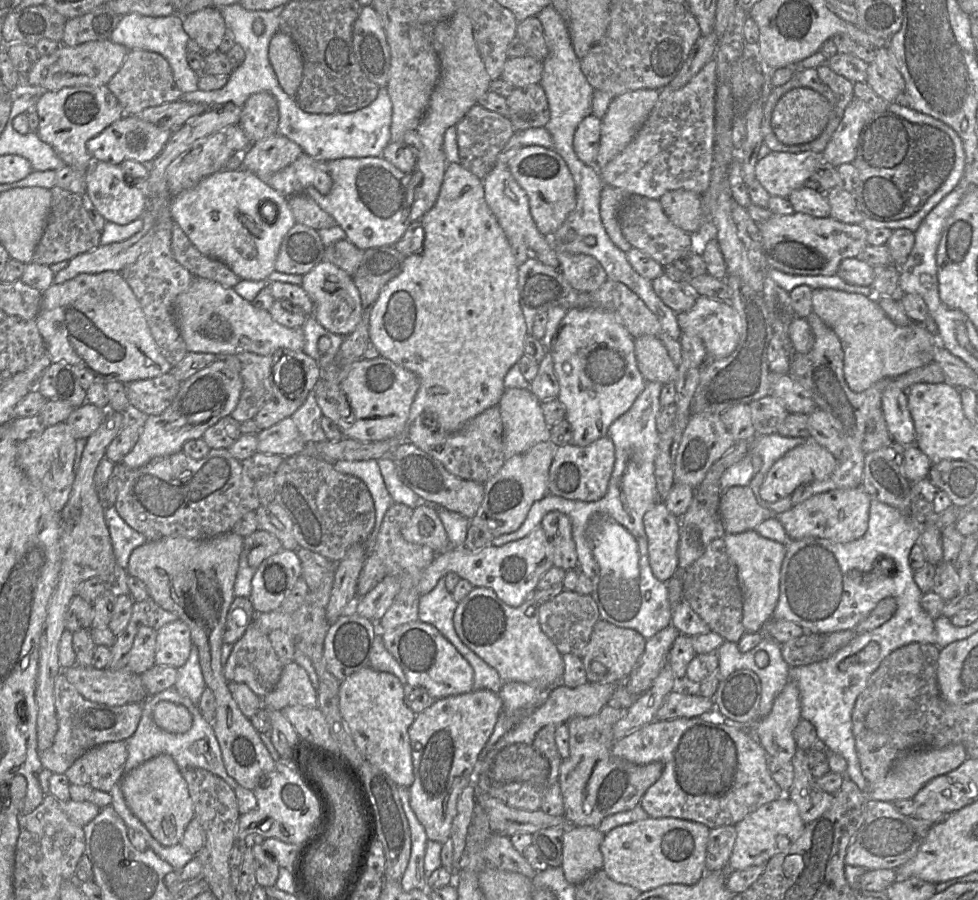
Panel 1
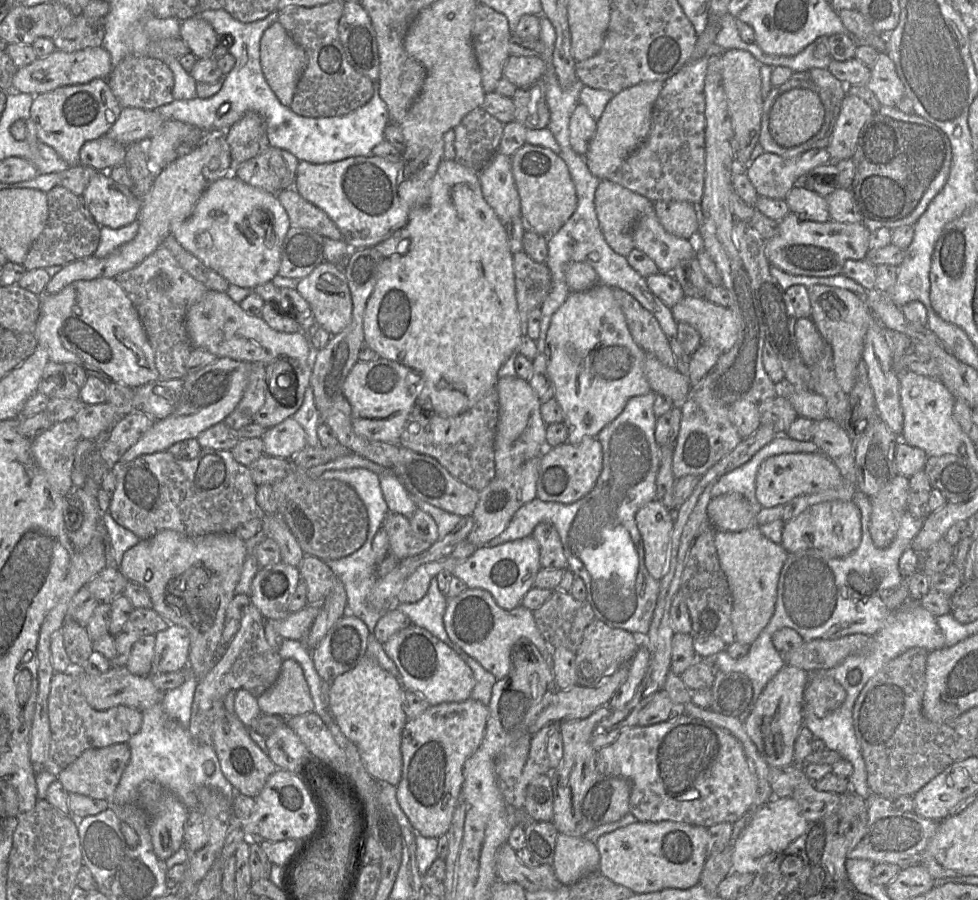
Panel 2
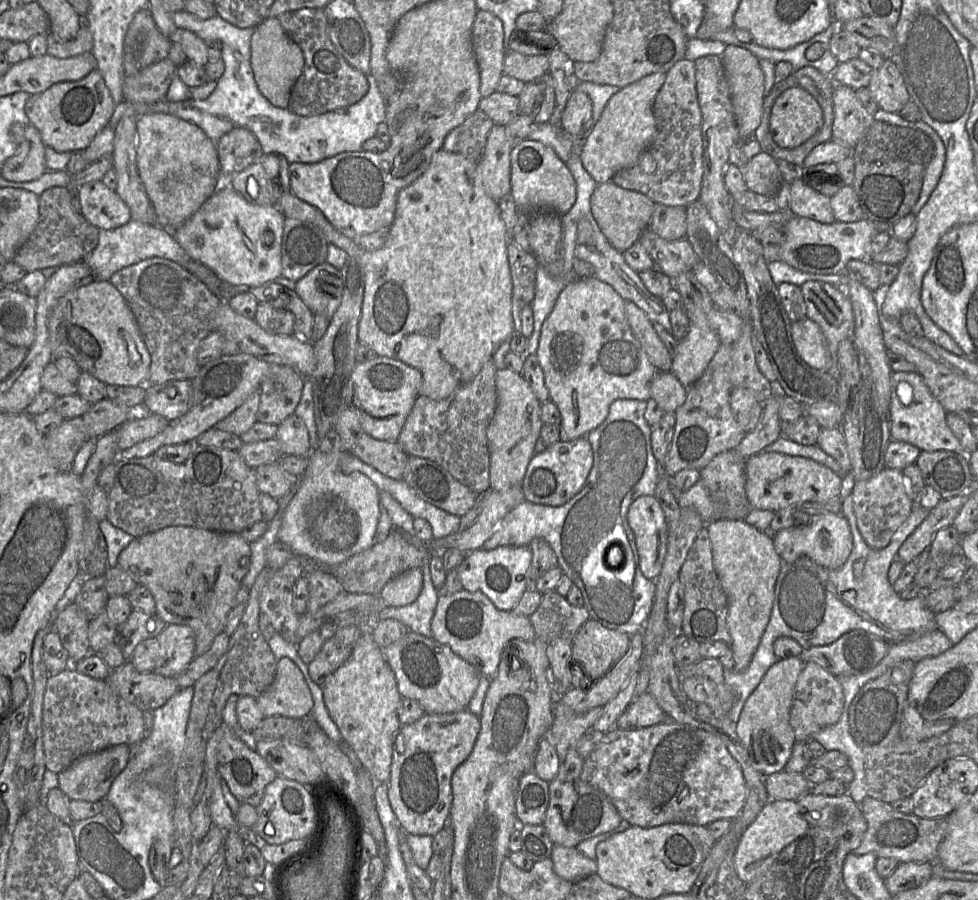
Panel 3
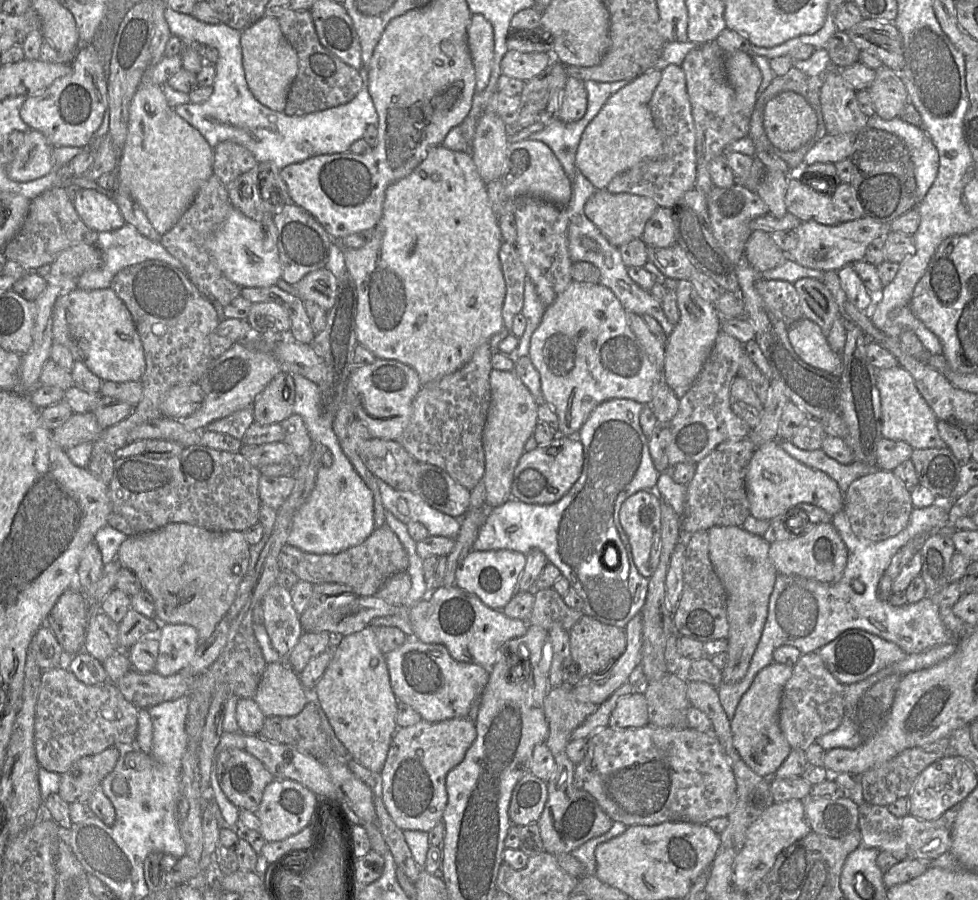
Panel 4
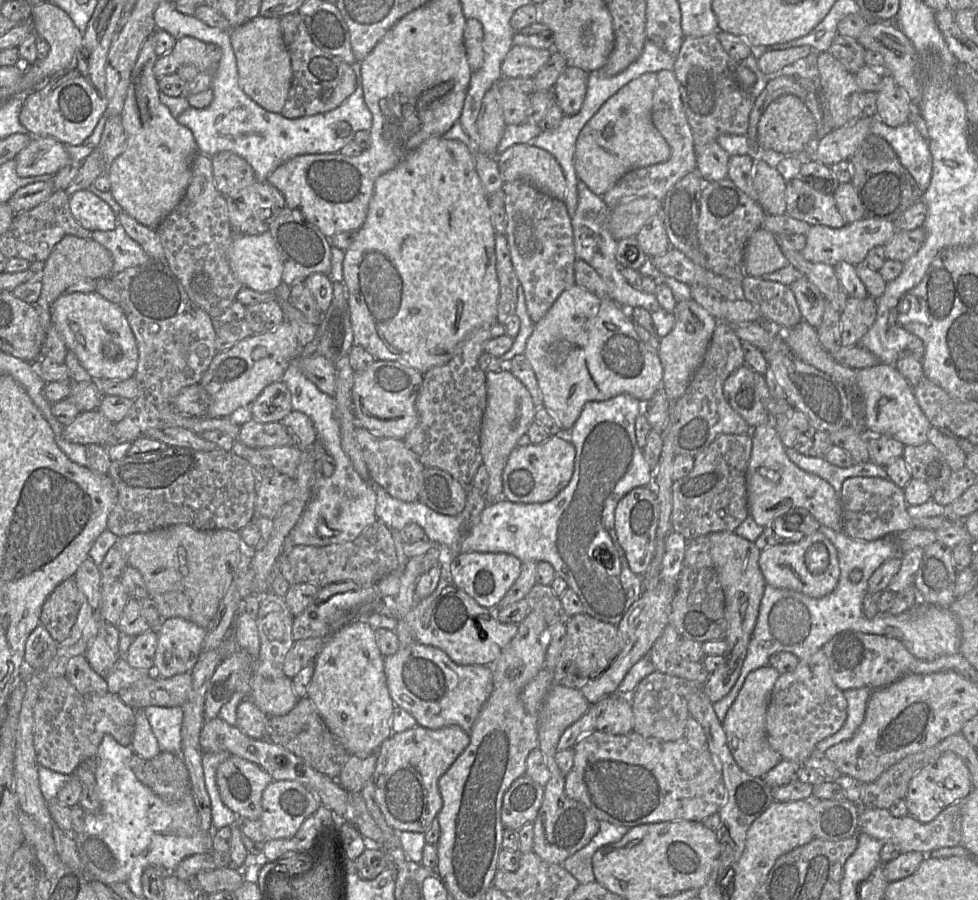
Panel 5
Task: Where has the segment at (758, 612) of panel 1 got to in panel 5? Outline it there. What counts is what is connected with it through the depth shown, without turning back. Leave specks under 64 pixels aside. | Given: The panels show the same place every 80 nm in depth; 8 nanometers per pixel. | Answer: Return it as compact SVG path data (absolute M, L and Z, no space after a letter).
M728 531L713 532L708 537L713 566L725 596L725 618L727 621L725 641L728 644L725 664L710 674L709 679L702 686L702 690L714 704L728 695L740 675L767 584L759 567L761 551L755 542Z

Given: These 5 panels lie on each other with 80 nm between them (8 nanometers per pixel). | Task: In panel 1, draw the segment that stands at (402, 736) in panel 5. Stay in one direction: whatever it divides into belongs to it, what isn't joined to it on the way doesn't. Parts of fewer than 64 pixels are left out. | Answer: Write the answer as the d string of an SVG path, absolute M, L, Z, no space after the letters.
M472 690L437 700L431 707L417 714L409 727L414 774L414 781L409 787L410 806L424 826L429 840L443 844L450 838L458 798L462 790L469 783L473 783L472 778L476 777L479 769L479 754L493 733L502 710L503 702L498 693L490 690Z

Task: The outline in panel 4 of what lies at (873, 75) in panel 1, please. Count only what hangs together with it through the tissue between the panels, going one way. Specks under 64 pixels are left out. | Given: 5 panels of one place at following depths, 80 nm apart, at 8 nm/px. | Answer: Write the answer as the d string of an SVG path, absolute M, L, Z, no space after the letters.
M884 65L876 70L874 81L868 90L876 115L884 120L900 117L909 103L908 93L900 73Z

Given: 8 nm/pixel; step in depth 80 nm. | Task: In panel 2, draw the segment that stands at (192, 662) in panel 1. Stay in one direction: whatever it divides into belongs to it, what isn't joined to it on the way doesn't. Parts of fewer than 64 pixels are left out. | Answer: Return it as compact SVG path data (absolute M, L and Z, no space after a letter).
M191 676L177 688L169 689L159 703L166 713L184 728L189 727L191 707L199 678Z

